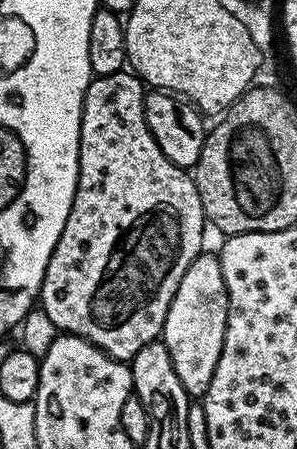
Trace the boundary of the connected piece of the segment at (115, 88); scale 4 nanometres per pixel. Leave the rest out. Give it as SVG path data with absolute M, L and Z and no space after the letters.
M123 69L107 75L94 75L82 102L82 120L78 134L78 184L72 201L72 209L68 213L68 221L64 221L64 229L56 241L56 249L52 249L52 257L48 261L48 269L44 273L42 290L40 292L40 308L48 315L58 333L75 335L96 345L106 355L114 359L129 361L144 349L144 345L155 342L162 334L162 326L168 317L168 309L178 292L180 281L192 265L192 261L203 250L202 226L207 226L208 220L202 211L200 193L196 189L193 178L183 168L172 165L168 157L156 145L156 137L148 129L144 119L144 101L147 88L141 79L129 69Z

